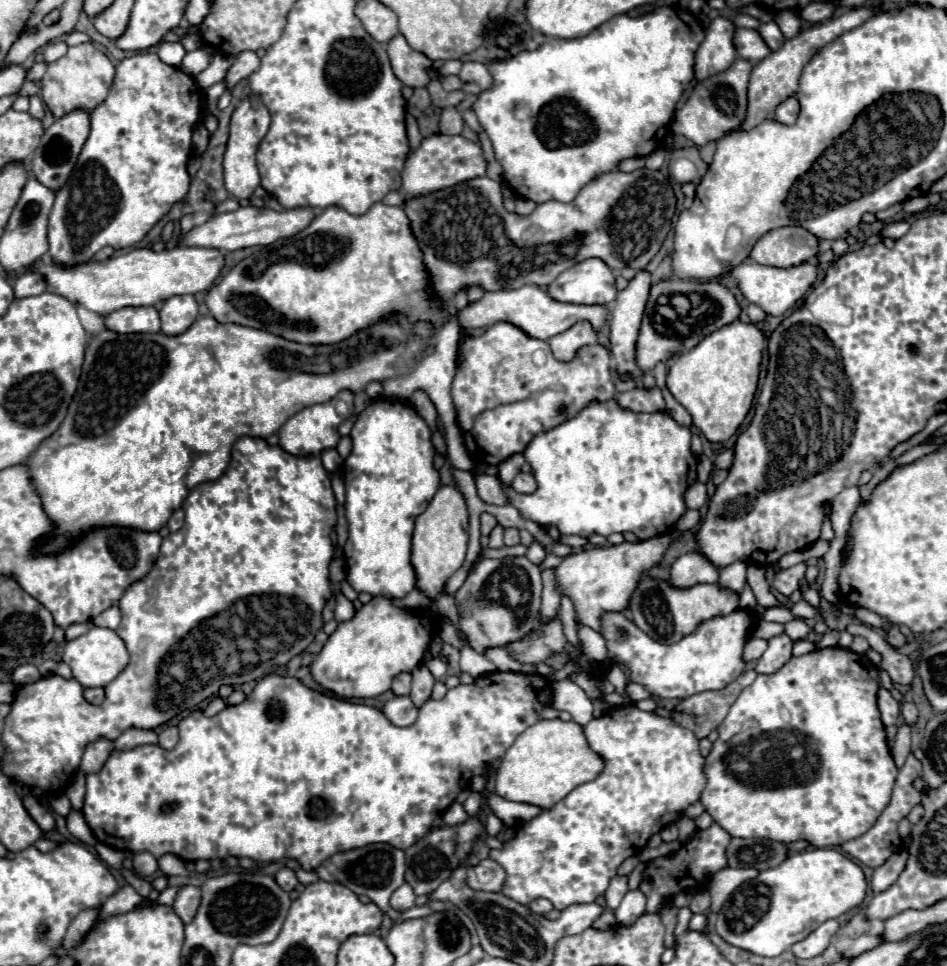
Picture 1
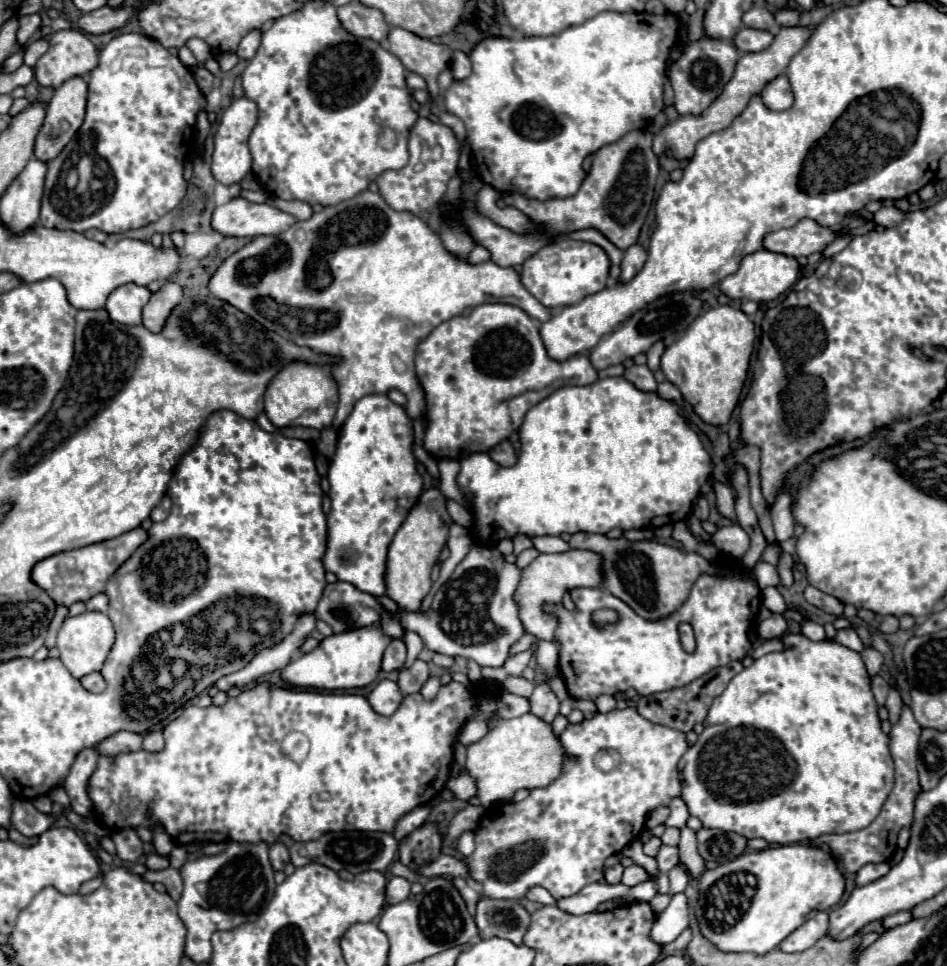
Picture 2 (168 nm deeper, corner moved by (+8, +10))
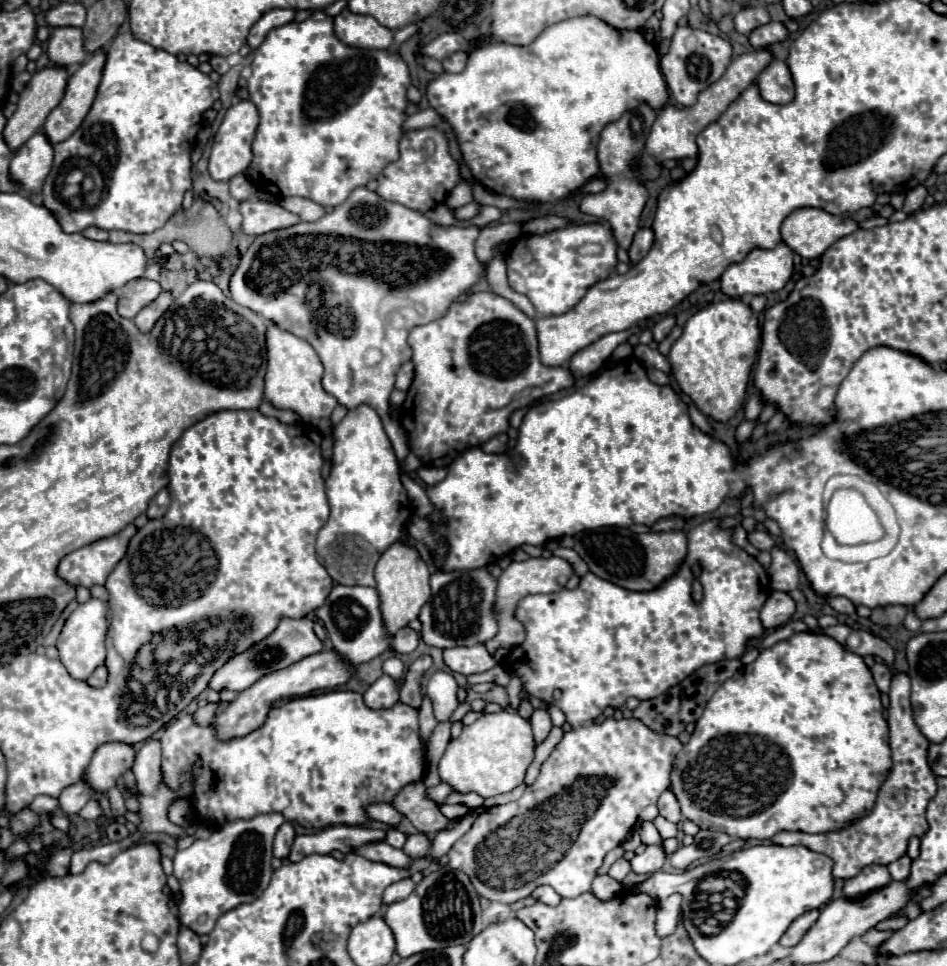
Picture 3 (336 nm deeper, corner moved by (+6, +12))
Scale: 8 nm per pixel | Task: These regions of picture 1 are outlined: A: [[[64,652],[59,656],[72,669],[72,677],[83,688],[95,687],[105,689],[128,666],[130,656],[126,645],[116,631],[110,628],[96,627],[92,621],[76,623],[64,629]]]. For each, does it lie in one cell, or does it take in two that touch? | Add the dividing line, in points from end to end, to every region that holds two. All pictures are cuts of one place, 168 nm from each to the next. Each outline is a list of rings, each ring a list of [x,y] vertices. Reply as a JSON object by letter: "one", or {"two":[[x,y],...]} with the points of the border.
{"A":{"two":[[93,626],[79,635],[65,643]]}}

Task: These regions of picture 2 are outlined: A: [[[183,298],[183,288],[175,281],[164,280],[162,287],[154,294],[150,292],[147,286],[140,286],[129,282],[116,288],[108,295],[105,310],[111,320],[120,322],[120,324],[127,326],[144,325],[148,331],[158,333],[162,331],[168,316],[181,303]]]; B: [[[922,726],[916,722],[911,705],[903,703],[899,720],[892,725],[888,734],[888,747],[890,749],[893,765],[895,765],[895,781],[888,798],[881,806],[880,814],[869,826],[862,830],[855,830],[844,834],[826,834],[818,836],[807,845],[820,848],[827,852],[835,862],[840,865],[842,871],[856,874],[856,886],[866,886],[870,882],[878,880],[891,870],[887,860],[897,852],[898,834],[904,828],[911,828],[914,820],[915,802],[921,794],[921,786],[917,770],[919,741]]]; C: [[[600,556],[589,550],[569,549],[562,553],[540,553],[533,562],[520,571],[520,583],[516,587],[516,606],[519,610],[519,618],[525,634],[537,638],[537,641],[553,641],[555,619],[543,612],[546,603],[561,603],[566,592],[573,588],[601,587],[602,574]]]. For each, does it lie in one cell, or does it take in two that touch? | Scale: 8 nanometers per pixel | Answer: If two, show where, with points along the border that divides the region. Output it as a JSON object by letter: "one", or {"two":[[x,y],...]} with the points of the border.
{"A":{"two":[[152,294],[141,309],[142,324]]},"B":{"two":[[886,862],[870,862],[863,865],[855,873]]},"C":"one"}

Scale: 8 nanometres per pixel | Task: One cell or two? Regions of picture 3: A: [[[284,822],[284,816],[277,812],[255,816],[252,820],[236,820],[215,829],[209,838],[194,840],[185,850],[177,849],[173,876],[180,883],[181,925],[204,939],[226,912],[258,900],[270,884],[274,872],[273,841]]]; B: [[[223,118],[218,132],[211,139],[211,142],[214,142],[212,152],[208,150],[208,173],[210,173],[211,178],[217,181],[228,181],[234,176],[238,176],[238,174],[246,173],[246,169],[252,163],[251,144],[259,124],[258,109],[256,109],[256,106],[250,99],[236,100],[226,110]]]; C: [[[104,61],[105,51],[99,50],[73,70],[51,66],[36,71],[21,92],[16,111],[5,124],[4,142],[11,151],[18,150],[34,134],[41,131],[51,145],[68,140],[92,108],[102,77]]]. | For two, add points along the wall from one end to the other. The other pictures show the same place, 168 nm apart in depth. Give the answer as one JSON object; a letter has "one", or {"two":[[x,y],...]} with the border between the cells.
{"A":"one","B":"one","C":{"two":[[70,70],[63,89],[63,95],[49,112],[41,130]]}}

